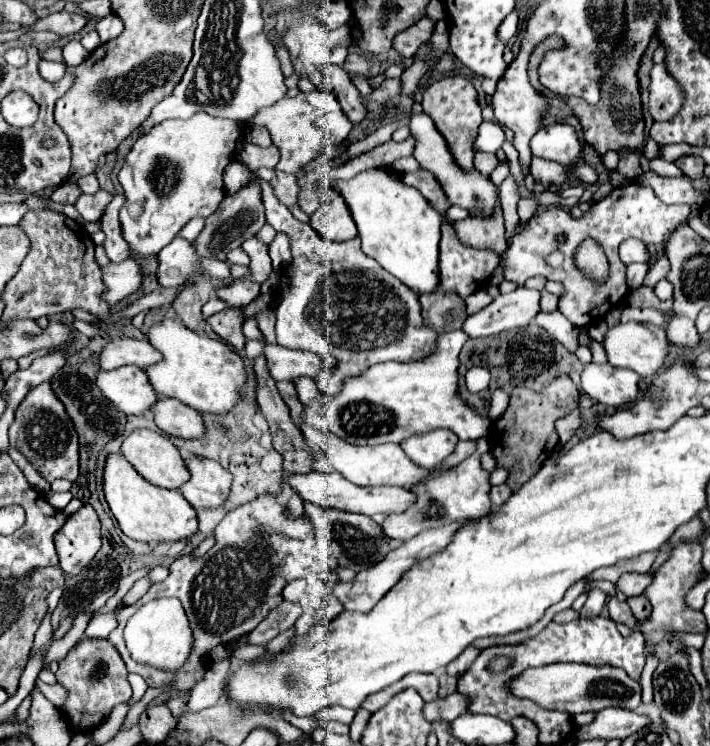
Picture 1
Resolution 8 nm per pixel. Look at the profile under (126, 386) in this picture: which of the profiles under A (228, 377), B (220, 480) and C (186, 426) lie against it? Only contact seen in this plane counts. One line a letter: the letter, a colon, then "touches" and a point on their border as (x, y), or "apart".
A: touches (151, 382)
B: apart
C: touches (154, 405)

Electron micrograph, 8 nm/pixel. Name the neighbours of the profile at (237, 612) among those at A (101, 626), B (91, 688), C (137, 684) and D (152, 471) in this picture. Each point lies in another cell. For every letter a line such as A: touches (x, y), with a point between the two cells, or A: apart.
A: touches (115, 619)
B: touches (119, 654)
C: touches (141, 677)
D: apart

